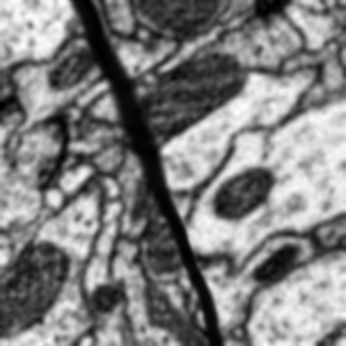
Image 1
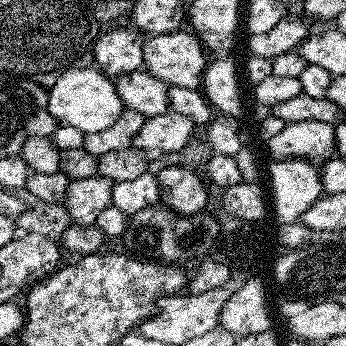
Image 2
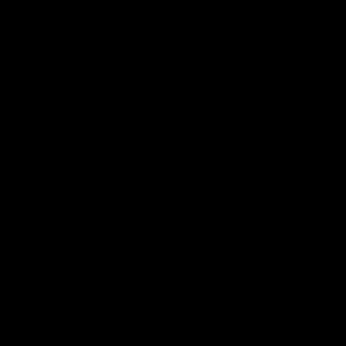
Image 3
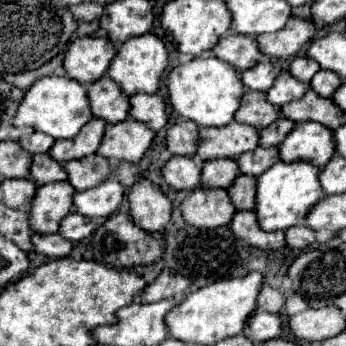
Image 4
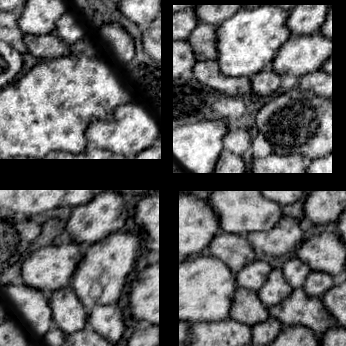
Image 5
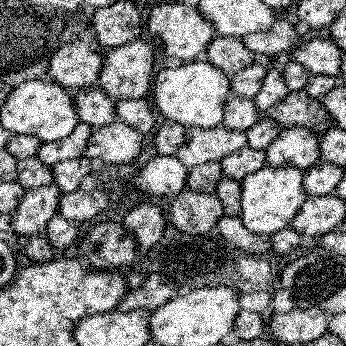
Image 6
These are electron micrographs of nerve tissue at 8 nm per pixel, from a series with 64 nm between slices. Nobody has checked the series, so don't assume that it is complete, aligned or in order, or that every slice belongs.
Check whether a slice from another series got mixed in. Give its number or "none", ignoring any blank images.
1

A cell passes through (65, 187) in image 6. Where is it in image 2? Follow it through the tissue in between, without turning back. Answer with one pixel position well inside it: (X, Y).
(122, 166)

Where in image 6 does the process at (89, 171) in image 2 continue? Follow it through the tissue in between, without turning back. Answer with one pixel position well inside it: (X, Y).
(33, 173)

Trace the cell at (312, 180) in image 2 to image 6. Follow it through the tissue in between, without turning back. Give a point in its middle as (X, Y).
(271, 199)

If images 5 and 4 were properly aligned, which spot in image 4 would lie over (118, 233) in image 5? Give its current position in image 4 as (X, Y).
(140, 37)

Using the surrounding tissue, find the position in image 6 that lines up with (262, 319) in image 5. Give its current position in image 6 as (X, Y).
(265, 121)

